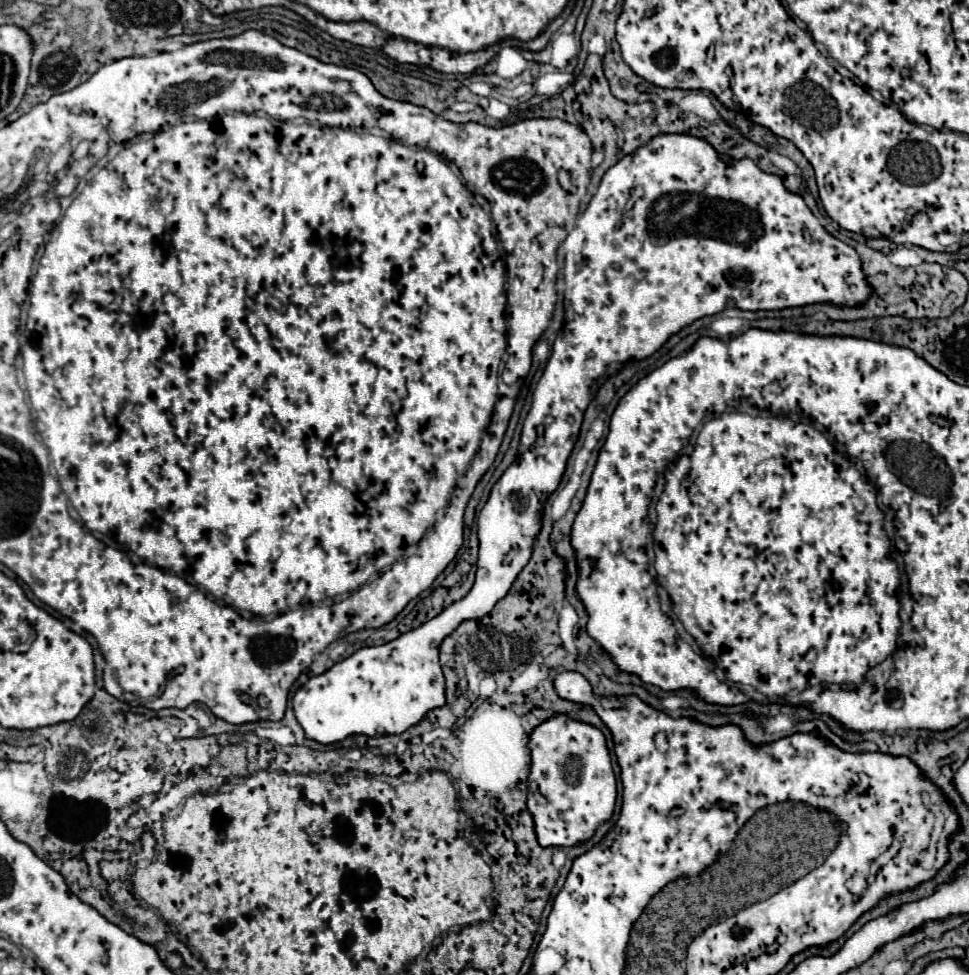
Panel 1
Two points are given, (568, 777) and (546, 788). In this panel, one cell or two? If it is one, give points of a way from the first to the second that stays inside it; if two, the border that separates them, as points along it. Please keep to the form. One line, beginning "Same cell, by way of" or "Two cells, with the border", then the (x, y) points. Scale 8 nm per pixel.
Same cell, by way of (555, 774)

